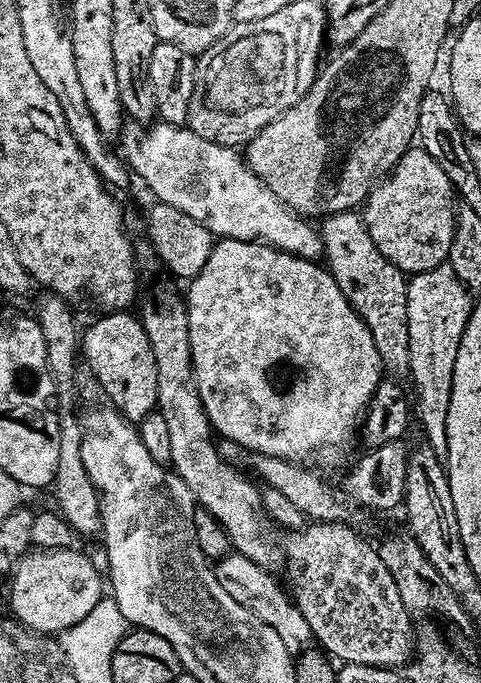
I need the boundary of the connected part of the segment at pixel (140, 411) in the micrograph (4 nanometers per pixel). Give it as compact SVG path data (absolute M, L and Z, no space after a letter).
M128 310L118 312L105 311L88 329L82 332L82 356L88 359L87 371L106 390L110 402L124 417L133 422L148 419L156 412L158 398L158 366L154 366L154 350L150 350L150 338L142 326L139 315Z

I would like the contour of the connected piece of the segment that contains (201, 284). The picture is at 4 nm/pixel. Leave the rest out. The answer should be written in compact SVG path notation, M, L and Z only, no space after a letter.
M217 239L210 250L210 258L206 258L206 266L194 279L187 281L188 296L188 333L190 334L190 350L192 351L192 373L198 394L202 398L202 406L206 410L208 420L213 429L223 439L233 440L241 449L261 456L273 456L293 462L312 462L308 460L325 460L328 464L336 464L344 460L352 452L352 439L357 439L358 425L367 413L368 403L374 390L380 385L382 369L378 350L374 347L374 338L370 338L370 330L366 322L346 302L346 294L338 290L338 282L334 282L327 267L315 260L298 258L294 254L286 254L268 244L259 244L256 240Z

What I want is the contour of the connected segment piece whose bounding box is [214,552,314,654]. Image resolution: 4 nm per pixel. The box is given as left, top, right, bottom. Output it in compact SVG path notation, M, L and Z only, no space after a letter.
M230 552L217 561L214 571L222 586L234 598L234 602L242 602L242 606L258 614L258 618L262 618L266 626L271 626L281 636L282 642L286 642L286 650L299 654L313 643L310 627L306 624L302 611L299 610L285 587L283 586L283 590L276 582L272 576L274 574L269 569L258 566L245 555Z

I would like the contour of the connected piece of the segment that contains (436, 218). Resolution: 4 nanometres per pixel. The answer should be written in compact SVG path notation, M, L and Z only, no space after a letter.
M412 146L402 154L395 171L369 192L362 205L364 225L370 238L374 238L374 246L378 246L384 257L394 262L401 272L425 272L445 263L450 254L450 242L456 229L452 196L454 200L452 183L442 166L438 166L424 148Z

